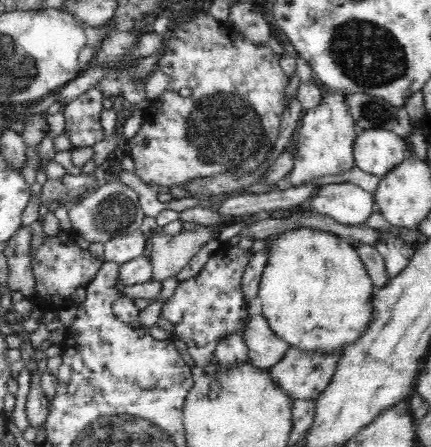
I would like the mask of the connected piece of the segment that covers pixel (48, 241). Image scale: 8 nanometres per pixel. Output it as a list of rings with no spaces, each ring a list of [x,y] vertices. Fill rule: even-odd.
[[[43,237],[43,244],[38,249],[29,249],[31,254],[31,270],[35,274],[35,295],[32,301],[43,312],[59,311],[72,303],[71,295],[79,289],[86,288],[97,275],[99,268],[105,263],[104,257],[95,259],[91,252],[72,243],[60,243],[58,237]]]

